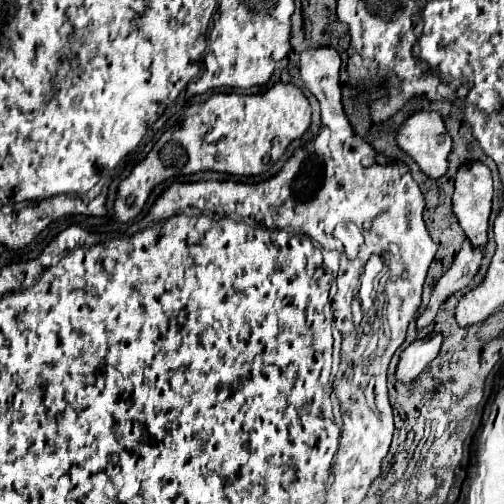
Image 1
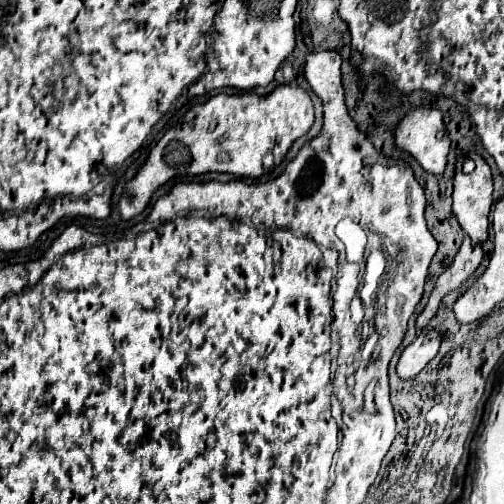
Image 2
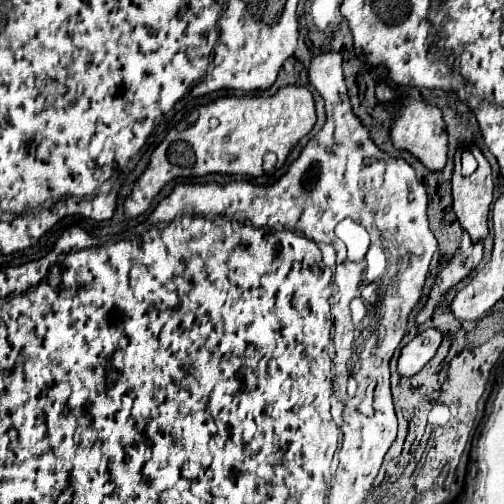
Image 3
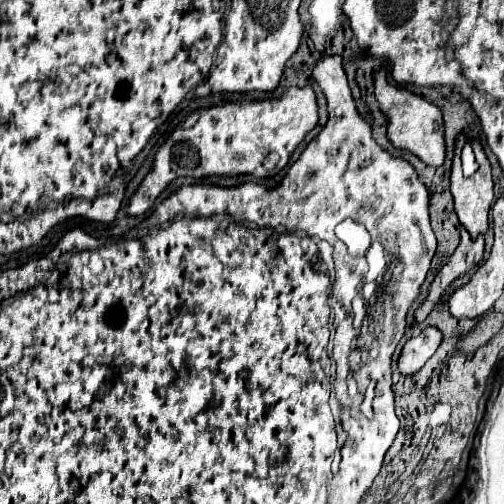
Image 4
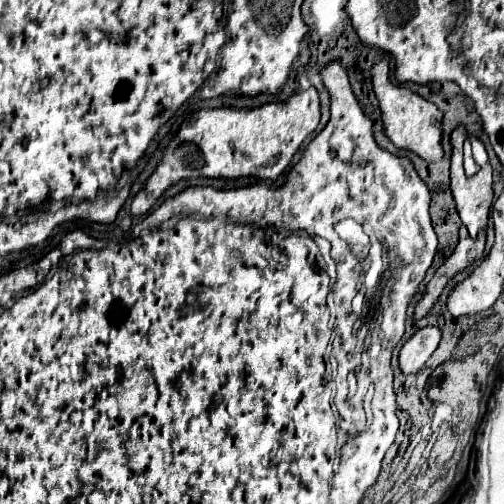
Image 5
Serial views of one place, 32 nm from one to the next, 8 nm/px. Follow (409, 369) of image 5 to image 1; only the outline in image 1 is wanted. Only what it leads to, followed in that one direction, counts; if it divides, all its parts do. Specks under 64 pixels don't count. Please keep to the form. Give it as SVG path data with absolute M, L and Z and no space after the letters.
M436 332L414 340L400 354L400 362L398 362L398 368L396 368L396 378L400 382L412 382L438 356L440 344L442 344L442 336L436 334Z

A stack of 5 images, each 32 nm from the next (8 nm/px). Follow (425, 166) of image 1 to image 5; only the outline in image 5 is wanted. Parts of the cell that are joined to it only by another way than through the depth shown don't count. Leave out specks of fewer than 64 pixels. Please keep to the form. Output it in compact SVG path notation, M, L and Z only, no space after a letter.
M382 60L372 68L372 84L374 84L374 94L376 94L378 102L380 102L382 124L384 124L386 136L396 146L408 148L408 150L416 152L418 156L422 156L428 162L440 160L442 158L442 144L440 144L442 112L438 110L438 106L424 100L420 94L416 94L410 88L396 86L390 80L390 64L388 64L388 60Z

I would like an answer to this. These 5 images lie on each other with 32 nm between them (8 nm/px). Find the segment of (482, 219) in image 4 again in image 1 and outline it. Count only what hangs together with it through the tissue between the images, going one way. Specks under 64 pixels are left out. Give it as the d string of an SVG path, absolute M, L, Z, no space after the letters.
M474 162L472 170L466 170L464 166L458 168L456 182L454 182L454 214L470 238L470 242L476 248L486 246L488 242L488 218L492 210L492 174L490 168L482 162Z

